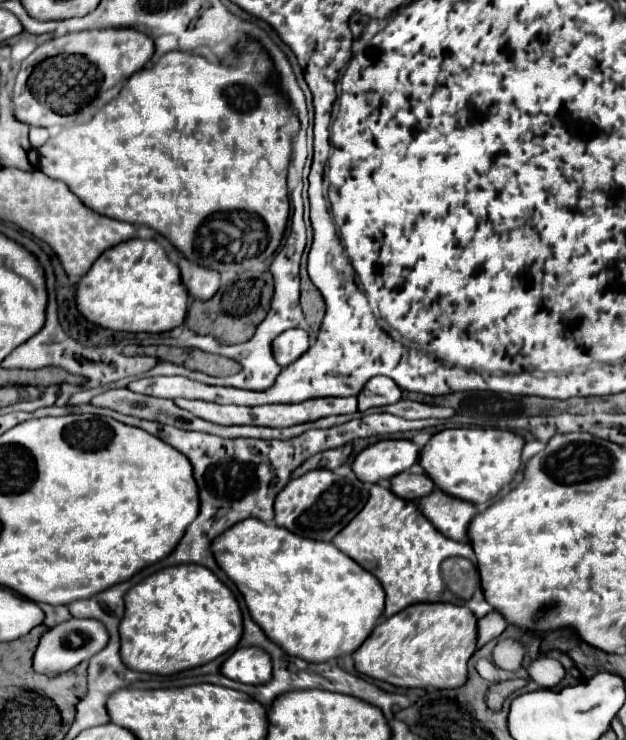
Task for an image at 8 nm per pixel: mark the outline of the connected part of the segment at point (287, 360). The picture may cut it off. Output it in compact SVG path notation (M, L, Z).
M289 329L283 331L281 335L277 335L271 343L273 349L273 357L281 367L291 365L293 361L297 361L307 349L309 349L309 337L307 331L303 329Z

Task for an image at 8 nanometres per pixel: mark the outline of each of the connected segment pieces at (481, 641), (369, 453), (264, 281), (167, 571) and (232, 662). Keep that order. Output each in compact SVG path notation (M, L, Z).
M487 613L487 617L481 617L477 621L477 647L483 647L485 643L489 643L491 639L499 637L507 627L507 621L503 619L501 613Z
M383 439L357 453L351 469L359 481L379 483L389 479L413 463L417 463L419 447L407 439Z
M263 273L255 279L245 279L239 283L223 285L217 295L209 301L195 301L187 309L187 327L195 333L213 335L223 345L241 343L253 337L257 325L265 319L269 311L269 303L273 297L273 277L271 273Z
M163 567L125 593L125 615L119 623L121 659L133 671L173 675L205 665L237 647L243 619L235 595L207 567Z
M237 647L221 665L221 673L241 683L271 681L271 657L261 647Z

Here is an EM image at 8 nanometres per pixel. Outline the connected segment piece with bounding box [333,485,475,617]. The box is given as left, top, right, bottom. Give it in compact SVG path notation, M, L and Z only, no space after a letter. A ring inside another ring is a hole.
M373 485L365 507L349 521L347 529L333 539L333 545L377 577L385 591L383 617L391 617L415 603L437 601L443 591L439 565L447 557L467 557L475 561L471 545L443 537L417 509L413 501L395 497L387 487Z

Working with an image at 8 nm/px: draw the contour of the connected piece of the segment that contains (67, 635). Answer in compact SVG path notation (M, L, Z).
M69 619L63 621L43 633L43 637L37 643L37 649L33 653L33 669L41 675L59 675L63 671L69 671L77 667L81 661L87 661L91 655L99 653L109 641L107 629L103 629L101 621L95 619Z

